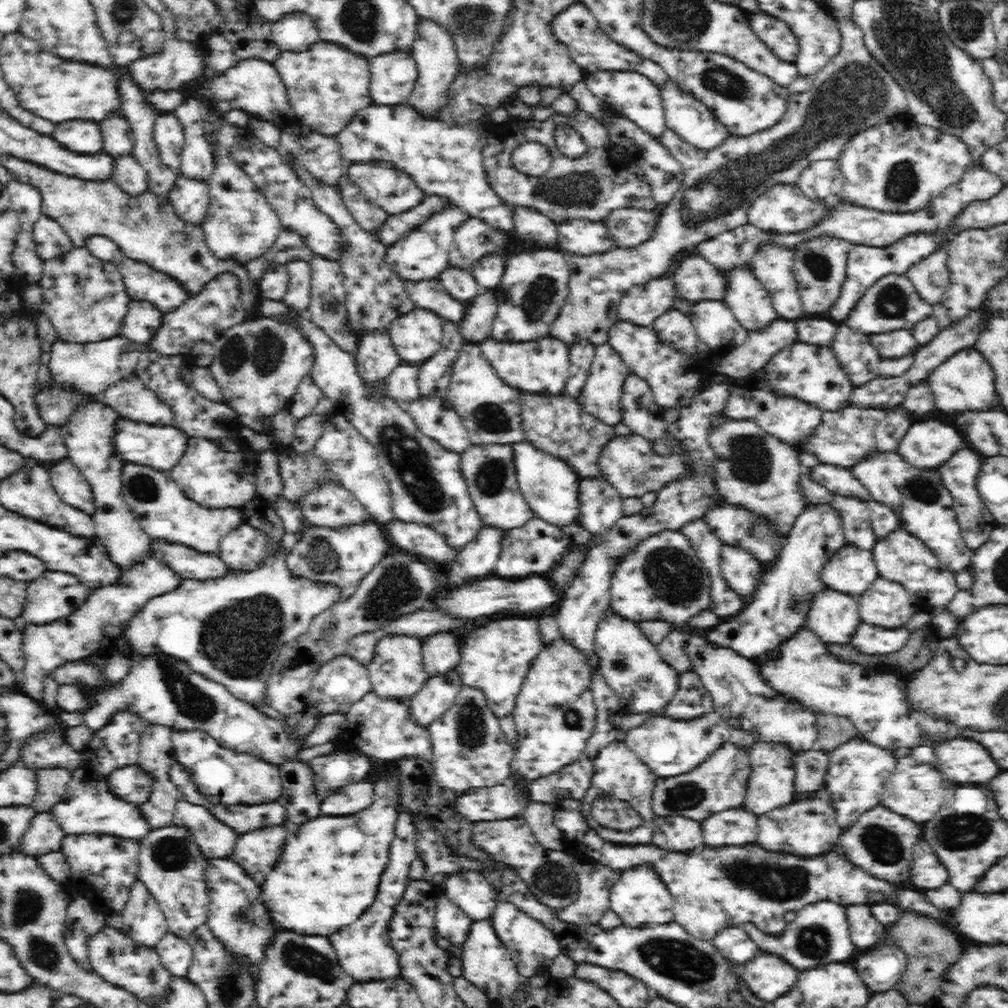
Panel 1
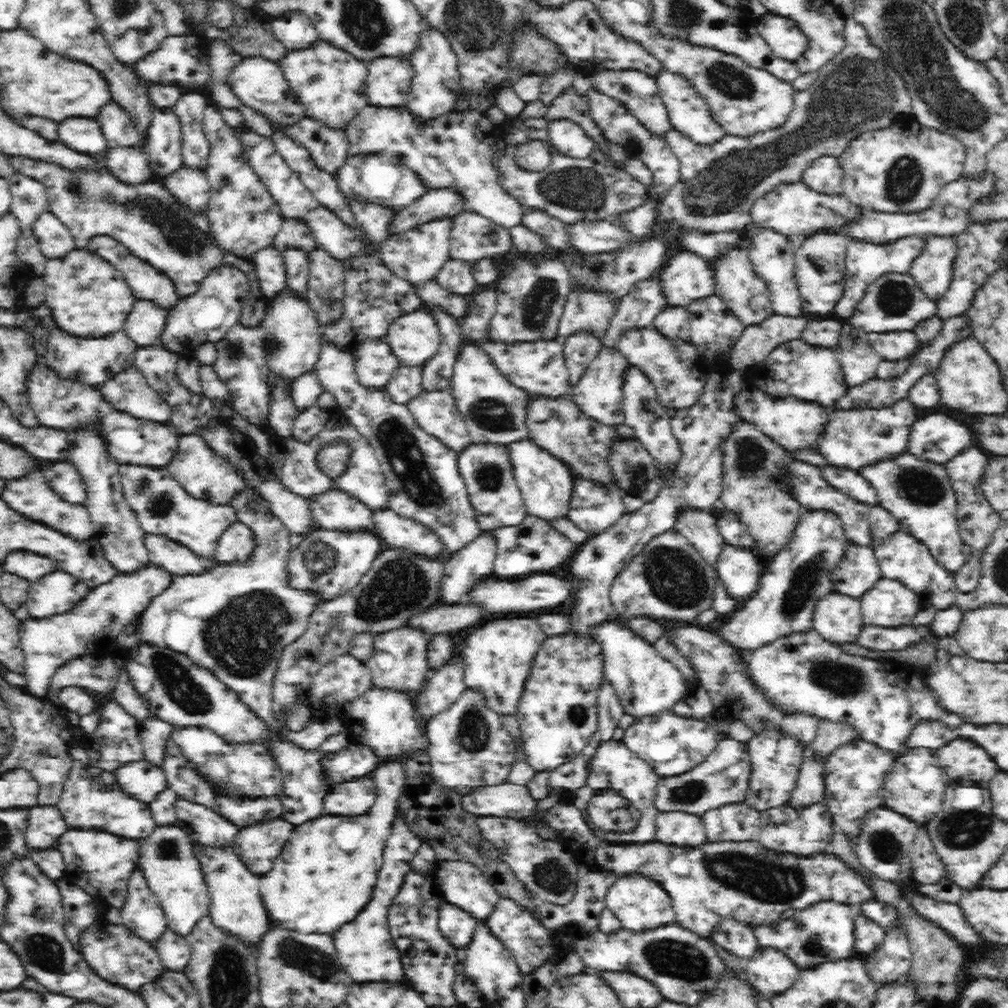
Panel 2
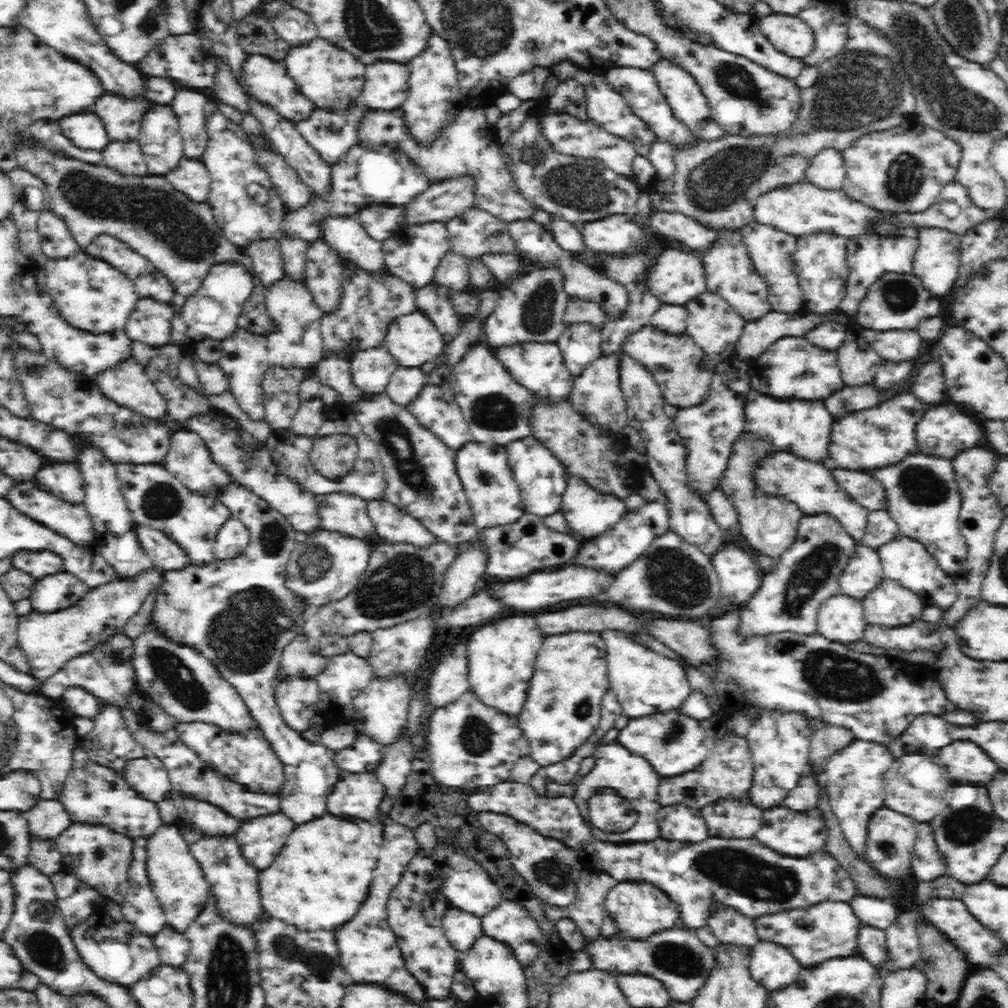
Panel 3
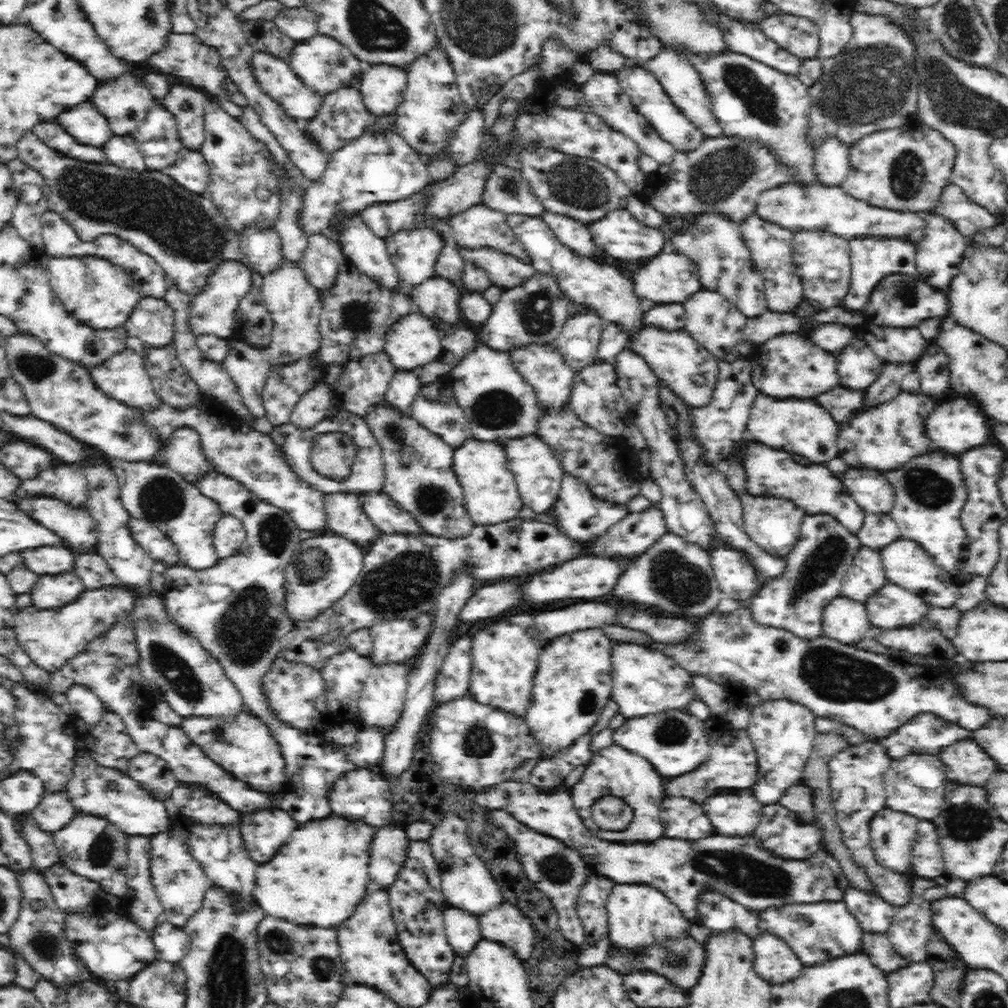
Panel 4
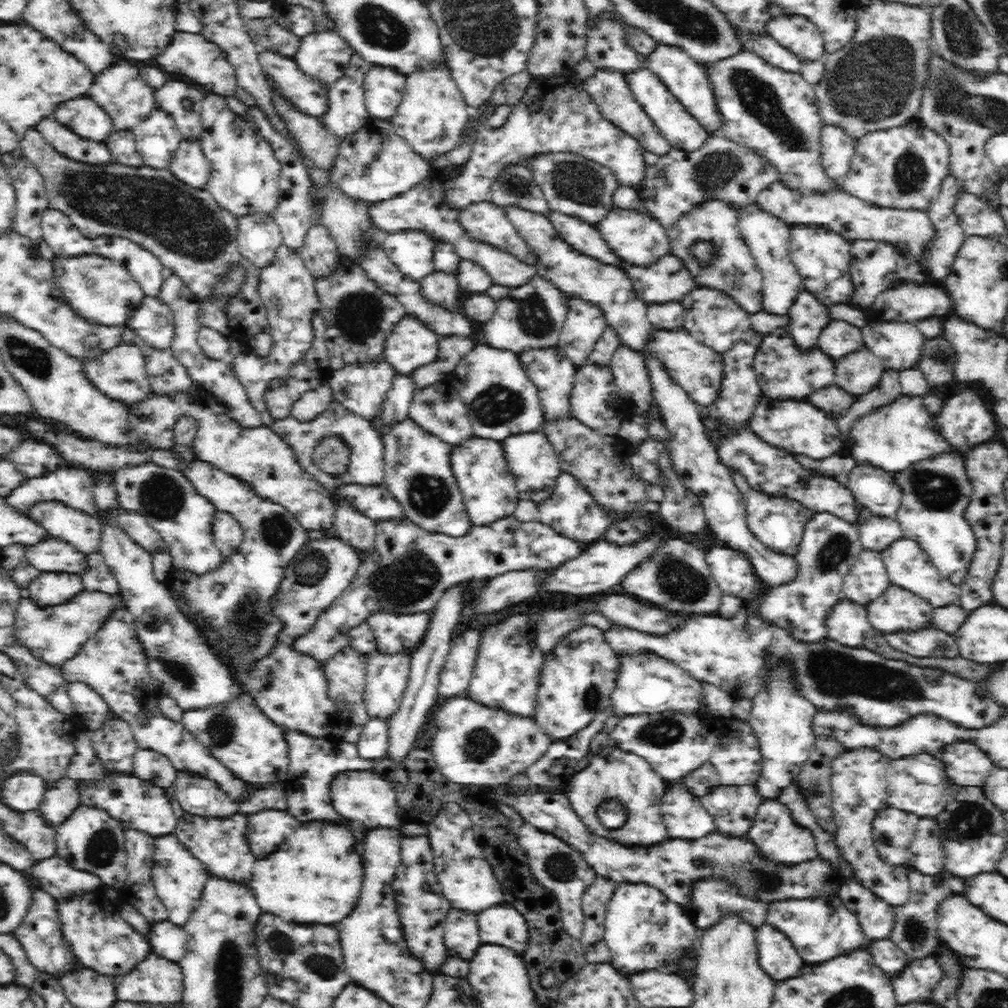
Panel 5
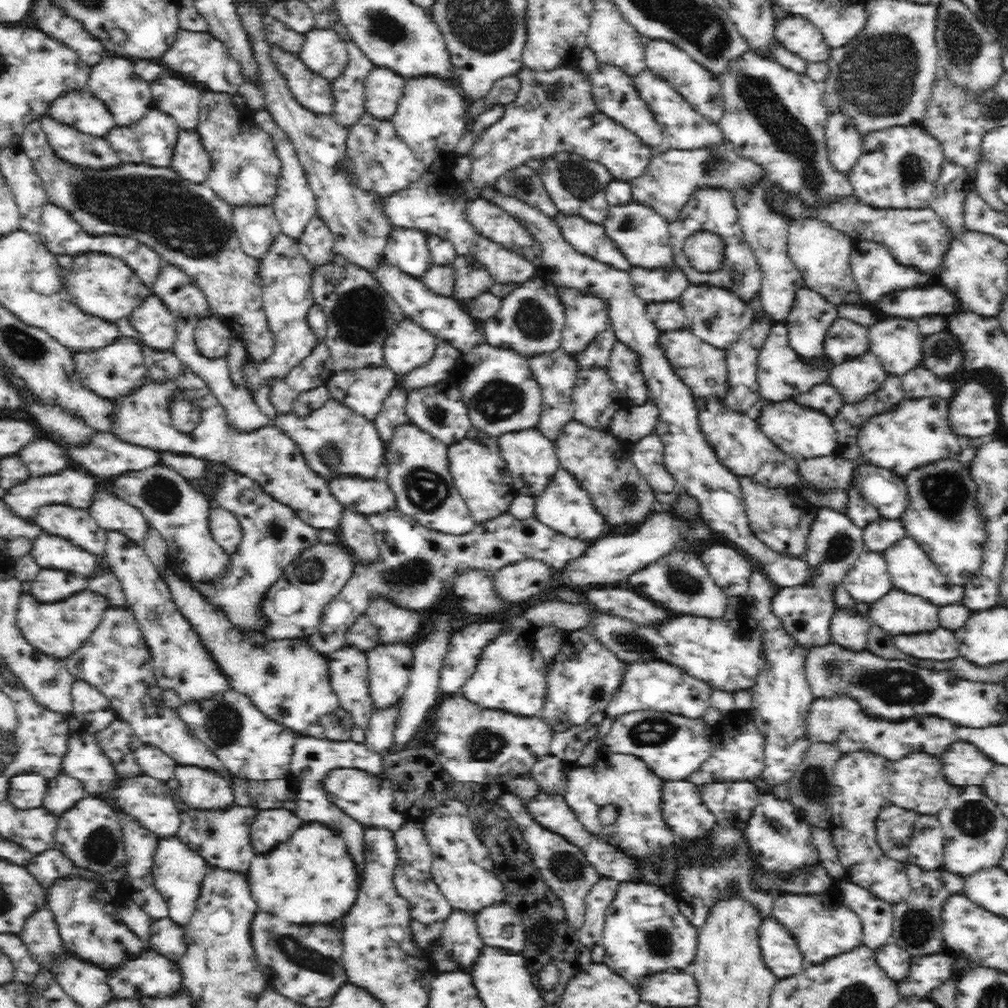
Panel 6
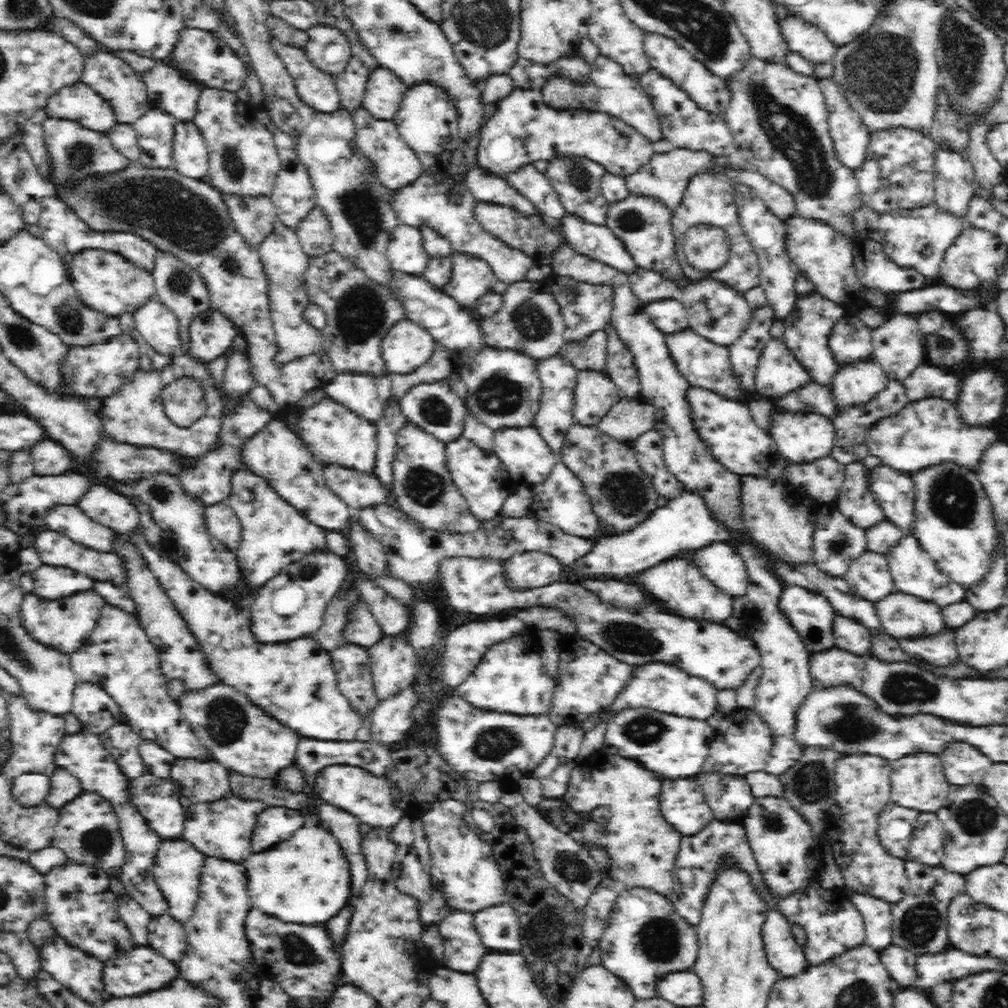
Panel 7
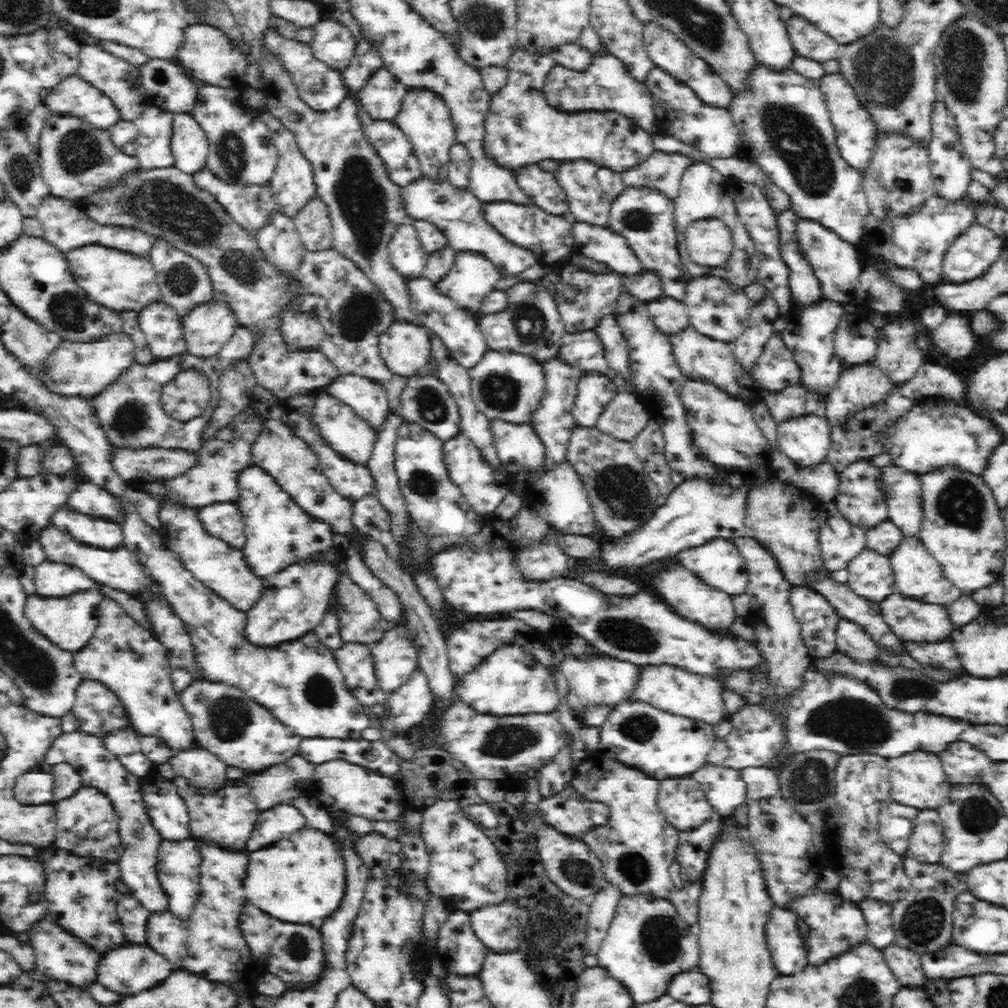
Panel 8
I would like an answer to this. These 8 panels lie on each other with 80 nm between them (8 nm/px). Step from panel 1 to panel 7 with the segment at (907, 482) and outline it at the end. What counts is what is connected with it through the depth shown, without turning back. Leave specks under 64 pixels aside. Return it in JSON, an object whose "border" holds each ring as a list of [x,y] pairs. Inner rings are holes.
{"border":[[[944,462],[911,476],[916,485],[917,511],[913,536],[951,582],[966,590],[980,585],[993,570],[1003,544],[994,506],[978,475],[954,462]]]}

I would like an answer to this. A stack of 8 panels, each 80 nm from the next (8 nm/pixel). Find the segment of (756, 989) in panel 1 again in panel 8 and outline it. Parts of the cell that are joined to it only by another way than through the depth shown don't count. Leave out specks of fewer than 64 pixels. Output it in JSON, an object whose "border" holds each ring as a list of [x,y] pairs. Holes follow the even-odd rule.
{"border":[[[775,907],[766,924],[766,942],[775,967],[780,975],[800,972],[808,965],[807,951],[804,948],[804,934],[800,930],[803,918],[795,910]]]}

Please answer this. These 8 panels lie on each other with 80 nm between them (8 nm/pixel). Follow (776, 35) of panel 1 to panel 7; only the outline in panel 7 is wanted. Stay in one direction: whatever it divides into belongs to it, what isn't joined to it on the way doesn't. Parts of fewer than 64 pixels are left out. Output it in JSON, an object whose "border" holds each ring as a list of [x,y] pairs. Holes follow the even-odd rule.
{"border":[[[790,15],[780,20],[779,24],[789,50],[814,64],[832,61],[839,52],[837,45],[831,42],[822,30],[803,18]]]}

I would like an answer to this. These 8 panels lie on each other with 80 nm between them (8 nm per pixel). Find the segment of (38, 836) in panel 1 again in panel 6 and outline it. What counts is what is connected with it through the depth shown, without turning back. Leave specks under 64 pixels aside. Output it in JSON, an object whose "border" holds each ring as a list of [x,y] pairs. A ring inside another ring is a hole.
{"border":[[[62,770],[50,780],[42,806],[50,813],[59,816],[87,795],[88,792],[83,788],[80,780]]]}

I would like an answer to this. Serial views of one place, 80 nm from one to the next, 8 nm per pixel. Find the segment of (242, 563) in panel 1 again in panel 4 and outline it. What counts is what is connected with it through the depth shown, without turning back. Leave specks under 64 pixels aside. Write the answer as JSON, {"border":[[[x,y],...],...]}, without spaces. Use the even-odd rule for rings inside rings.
{"border":[[[223,514],[217,520],[213,542],[217,556],[221,559],[232,557],[242,550],[247,532],[238,518]]]}

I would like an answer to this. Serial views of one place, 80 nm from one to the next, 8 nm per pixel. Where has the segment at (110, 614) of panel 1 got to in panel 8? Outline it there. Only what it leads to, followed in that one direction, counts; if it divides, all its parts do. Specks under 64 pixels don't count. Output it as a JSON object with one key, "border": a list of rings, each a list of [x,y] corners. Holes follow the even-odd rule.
{"border":[[[98,589],[88,591],[80,591],[65,597],[44,598],[44,596],[30,596],[27,600],[26,614],[28,619],[32,621],[32,625],[46,635],[50,641],[58,644],[62,650],[72,654],[83,650],[88,647],[88,642],[92,636],[97,632],[99,624],[99,612],[97,606],[100,604],[101,592]]]}

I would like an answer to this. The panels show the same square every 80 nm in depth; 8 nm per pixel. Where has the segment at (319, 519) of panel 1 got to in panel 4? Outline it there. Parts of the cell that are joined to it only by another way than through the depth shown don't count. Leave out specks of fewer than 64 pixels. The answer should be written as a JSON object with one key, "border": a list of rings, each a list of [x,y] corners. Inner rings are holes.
{"border":[[[332,493],[324,498],[327,508],[327,528],[334,534],[368,549],[380,530],[362,511],[362,504],[356,493]]]}

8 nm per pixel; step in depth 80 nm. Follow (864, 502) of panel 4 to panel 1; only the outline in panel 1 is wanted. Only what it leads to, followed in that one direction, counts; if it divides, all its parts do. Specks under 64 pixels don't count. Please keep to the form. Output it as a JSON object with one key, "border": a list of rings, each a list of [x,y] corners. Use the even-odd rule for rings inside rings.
{"border":[[[821,462],[810,468],[810,473],[812,473],[812,479],[822,483],[832,493],[862,501],[873,499],[868,487],[856,478],[852,469]]]}

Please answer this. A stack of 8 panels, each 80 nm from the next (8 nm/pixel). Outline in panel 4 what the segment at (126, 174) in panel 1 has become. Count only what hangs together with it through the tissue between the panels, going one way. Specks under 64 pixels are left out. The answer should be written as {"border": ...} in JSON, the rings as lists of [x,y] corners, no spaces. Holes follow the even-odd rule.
{"border":[[[113,134],[103,146],[107,163],[119,168],[144,172],[146,166],[136,139],[130,134]]]}

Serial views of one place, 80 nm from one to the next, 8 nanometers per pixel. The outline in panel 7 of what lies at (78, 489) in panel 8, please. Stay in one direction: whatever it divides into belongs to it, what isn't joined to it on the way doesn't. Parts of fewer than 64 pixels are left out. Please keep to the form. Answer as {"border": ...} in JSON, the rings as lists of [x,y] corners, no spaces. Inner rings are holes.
{"border":[[[92,482],[80,495],[76,505],[100,524],[108,526],[119,535],[129,535],[140,526],[140,514],[130,500],[113,488]]]}

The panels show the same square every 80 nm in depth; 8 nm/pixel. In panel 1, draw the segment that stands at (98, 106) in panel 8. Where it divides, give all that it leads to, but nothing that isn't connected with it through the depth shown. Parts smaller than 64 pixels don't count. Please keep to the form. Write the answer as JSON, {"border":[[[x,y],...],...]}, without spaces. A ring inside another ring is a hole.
{"border":[[[72,119],[56,124],[55,130],[51,137],[68,150],[86,154],[102,152],[103,138],[96,121]]]}

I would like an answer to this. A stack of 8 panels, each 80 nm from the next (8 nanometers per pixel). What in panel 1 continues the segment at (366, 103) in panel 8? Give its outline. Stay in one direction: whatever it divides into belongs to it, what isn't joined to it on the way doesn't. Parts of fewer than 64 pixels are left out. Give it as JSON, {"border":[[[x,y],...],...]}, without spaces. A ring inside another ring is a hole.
{"border":[[[391,53],[369,61],[369,98],[373,105],[407,105],[418,72],[411,53]]]}

